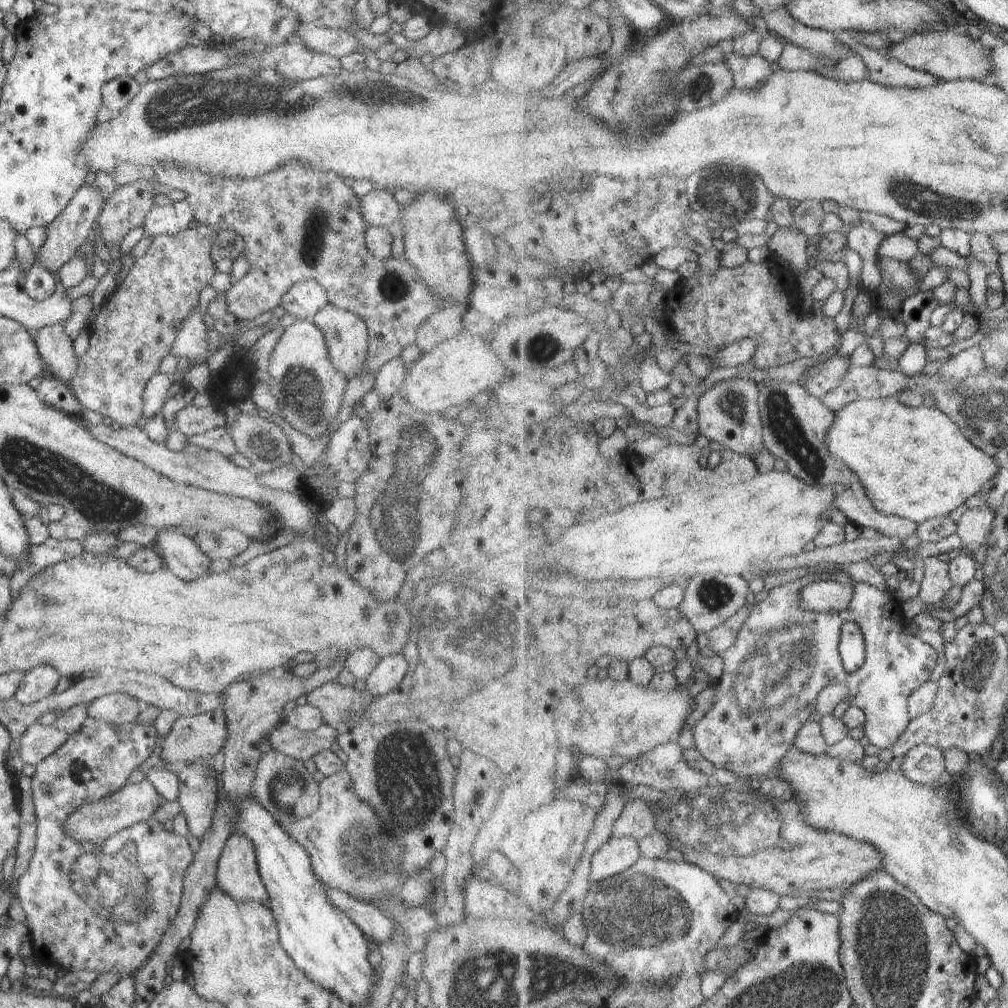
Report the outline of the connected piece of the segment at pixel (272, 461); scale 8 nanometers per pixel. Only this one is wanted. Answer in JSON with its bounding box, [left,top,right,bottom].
[227,413,295,476]

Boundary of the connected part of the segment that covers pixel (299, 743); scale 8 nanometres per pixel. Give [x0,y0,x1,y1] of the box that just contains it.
[264,721,336,762]

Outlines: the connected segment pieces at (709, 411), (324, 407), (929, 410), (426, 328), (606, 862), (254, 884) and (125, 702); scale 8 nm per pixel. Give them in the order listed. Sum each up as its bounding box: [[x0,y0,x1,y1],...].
[[698,376,766,457],[267,319,348,438],[828,396,1001,524],[417,306,462,352],[592,836,642,883],[216,832,270,906],[88,693,143,726]]

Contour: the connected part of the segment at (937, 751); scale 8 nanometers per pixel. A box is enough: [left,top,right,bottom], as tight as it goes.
[902,745,947,785]

